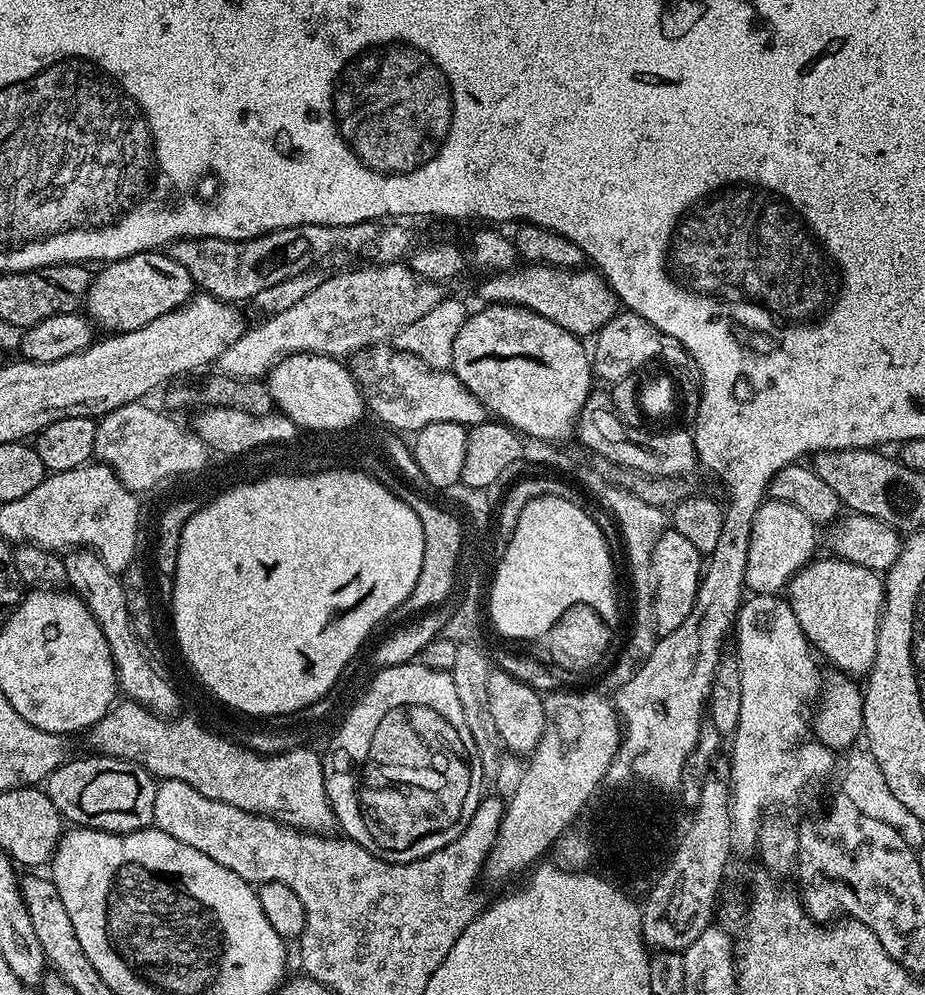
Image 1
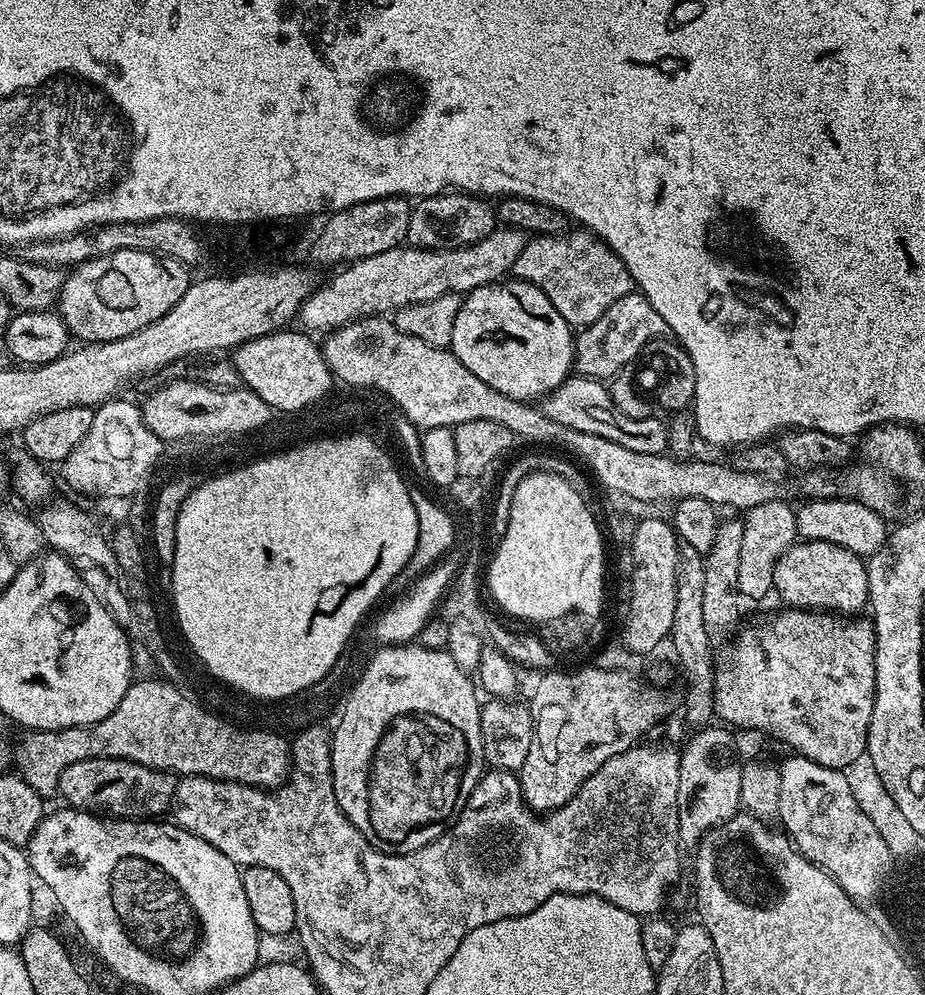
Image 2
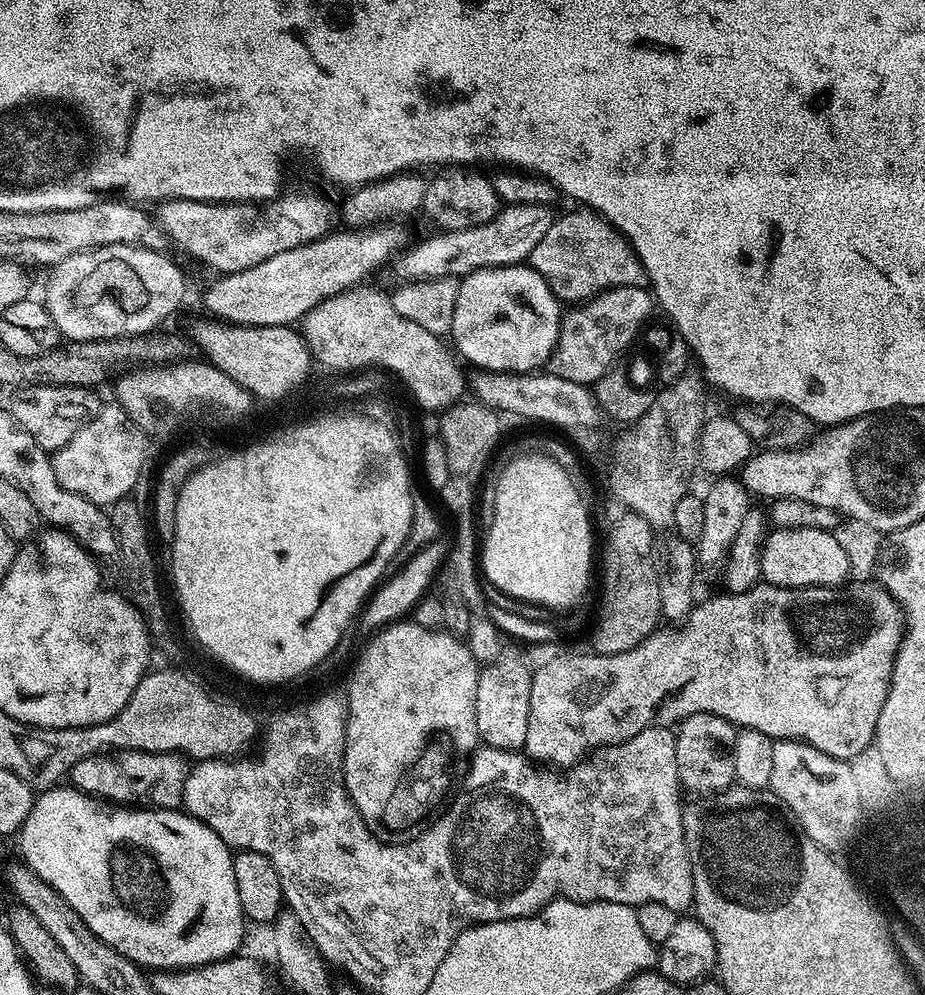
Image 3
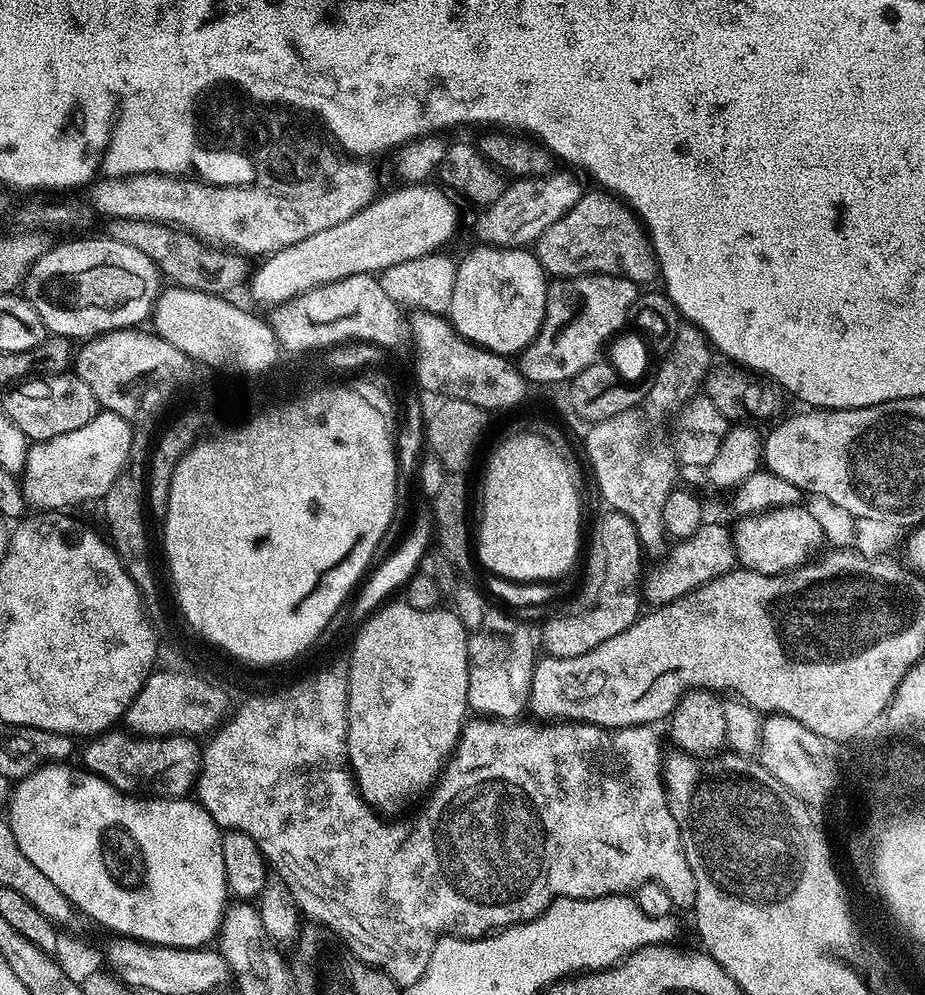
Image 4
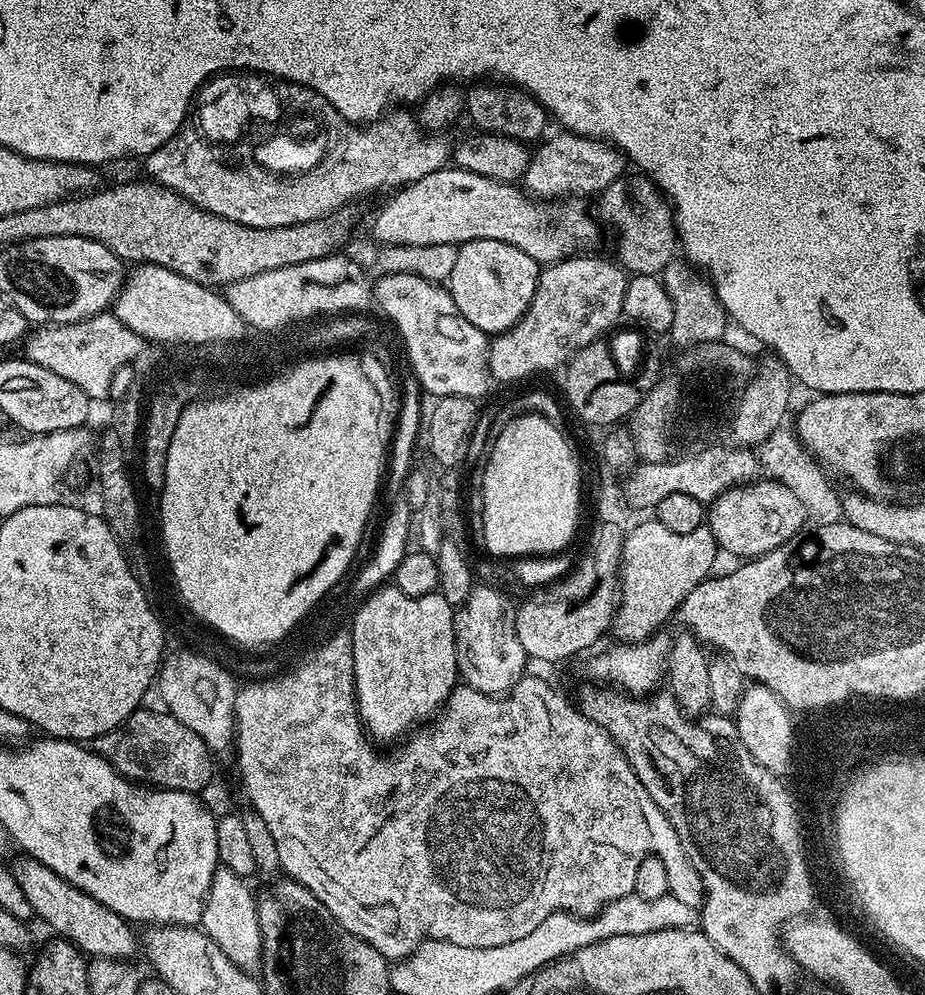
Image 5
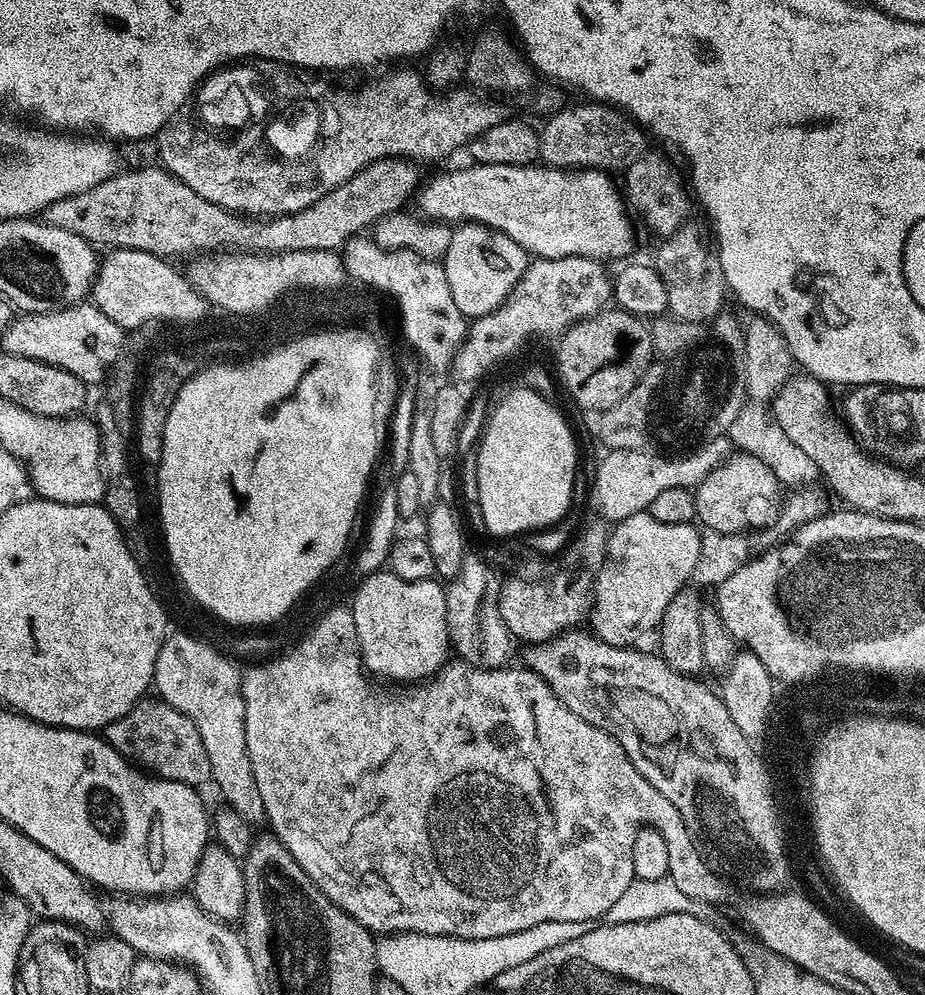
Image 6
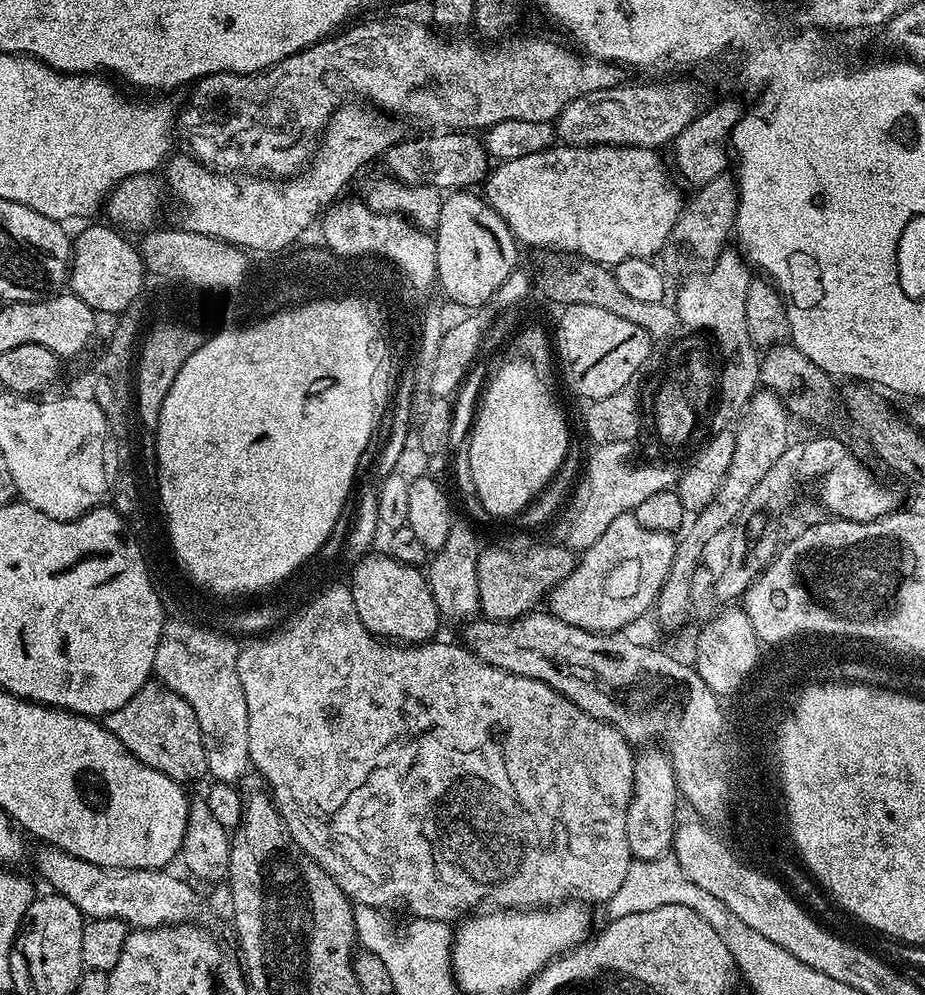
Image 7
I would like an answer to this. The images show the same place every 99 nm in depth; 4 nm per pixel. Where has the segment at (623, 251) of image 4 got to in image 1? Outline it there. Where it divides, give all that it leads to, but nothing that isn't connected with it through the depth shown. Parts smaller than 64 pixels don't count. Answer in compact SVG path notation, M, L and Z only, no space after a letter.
M534 263L517 266L507 272L484 278L476 288L476 296L481 300L479 303L484 306L521 305L532 312L542 314L542 318L550 318L555 324L562 326L562 330L581 338L588 338L599 332L600 327L610 322L610 318L614 318L618 311L616 293L608 281L599 271L588 266L581 266L575 270Z

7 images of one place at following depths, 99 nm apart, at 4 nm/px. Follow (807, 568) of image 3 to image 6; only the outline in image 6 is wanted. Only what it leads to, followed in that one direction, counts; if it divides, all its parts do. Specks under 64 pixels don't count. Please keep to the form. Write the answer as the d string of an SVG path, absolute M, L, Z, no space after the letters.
M733 451L717 466L713 472L706 474L701 484L694 489L696 497L696 520L704 523L707 531L718 532L722 535L744 534L747 528L764 528L767 524L775 525L782 511L782 484L774 473L767 468L766 463L758 457L751 456L743 451Z

